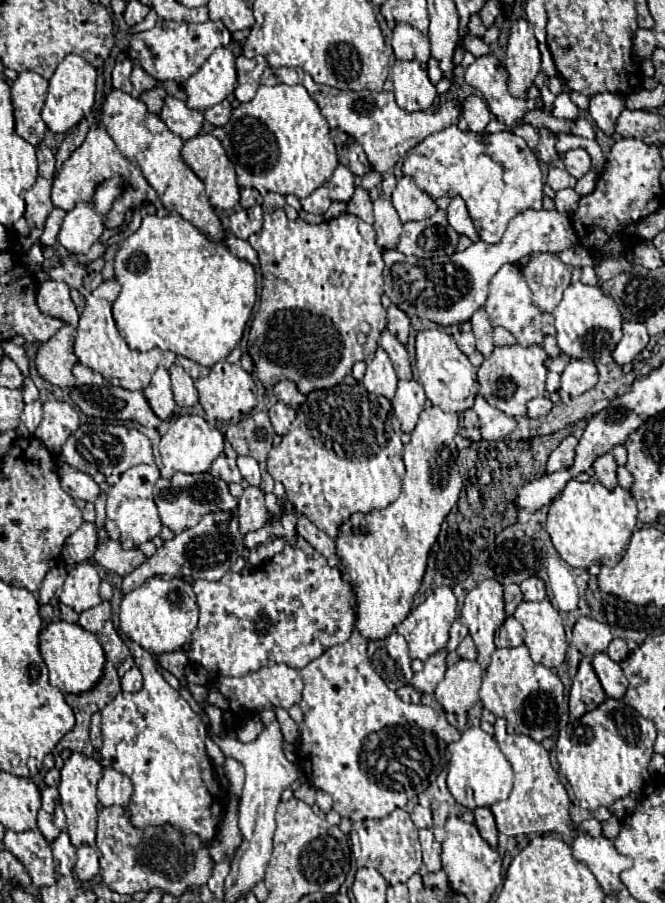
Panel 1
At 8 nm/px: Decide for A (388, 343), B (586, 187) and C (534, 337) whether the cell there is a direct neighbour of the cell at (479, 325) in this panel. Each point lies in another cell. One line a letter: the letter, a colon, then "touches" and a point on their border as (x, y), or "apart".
A: apart
B: apart
C: touches (488, 317)

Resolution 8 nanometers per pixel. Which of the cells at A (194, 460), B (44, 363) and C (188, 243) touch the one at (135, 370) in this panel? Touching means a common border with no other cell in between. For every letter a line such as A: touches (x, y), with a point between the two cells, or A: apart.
A: apart
B: touches (73, 345)
C: touches (115, 321)

